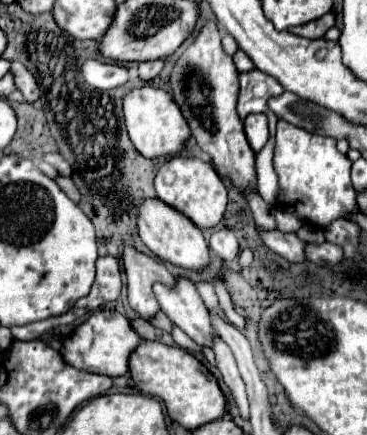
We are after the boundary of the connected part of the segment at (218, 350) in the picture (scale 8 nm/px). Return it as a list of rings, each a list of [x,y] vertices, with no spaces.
[[[213,339],[211,351],[215,353],[215,363],[217,363],[217,371],[221,373],[223,381],[227,383],[227,387],[231,389],[231,395],[235,397],[235,403],[243,415],[243,419],[249,419],[249,401],[247,401],[247,391],[245,391],[245,383],[237,371],[235,359],[231,355],[231,349],[221,341],[221,339]]]

